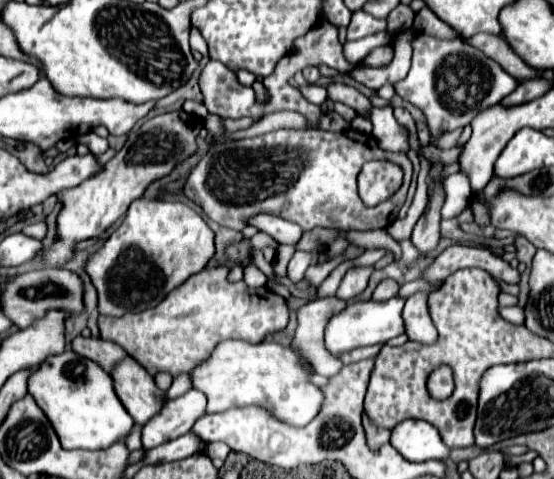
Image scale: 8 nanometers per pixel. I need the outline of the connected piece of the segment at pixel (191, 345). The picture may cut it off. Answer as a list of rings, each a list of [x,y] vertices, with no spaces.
[[[217,265],[215,269],[203,269],[201,273],[189,277],[183,285],[173,289],[157,307],[131,313],[123,317],[99,317],[99,335],[107,341],[113,341],[121,345],[139,365],[147,369],[147,373],[153,373],[153,377],[161,371],[169,373],[171,377],[177,377],[179,373],[189,373],[193,367],[197,367],[201,361],[209,357],[209,353],[215,349],[217,343],[225,339],[241,339],[251,343],[261,343],[265,335],[271,335],[275,331],[281,331],[287,321],[287,303],[281,295],[271,291],[269,287],[251,289],[245,285],[245,281],[229,281],[229,267]]]

